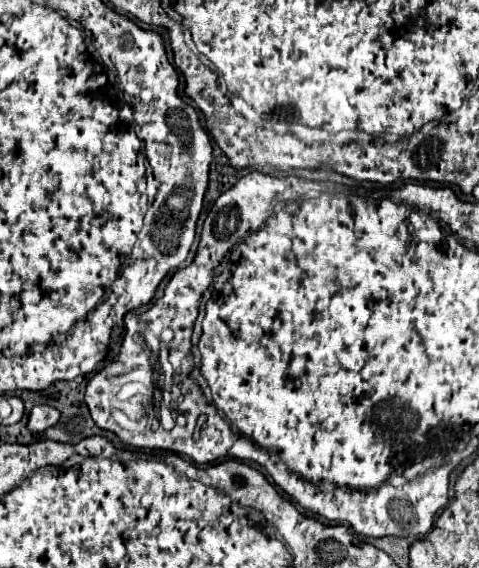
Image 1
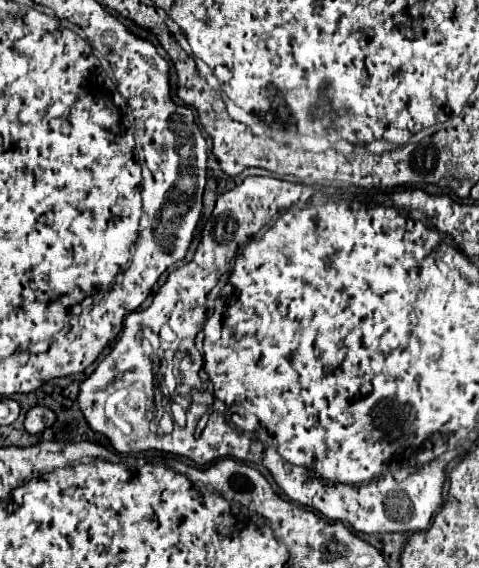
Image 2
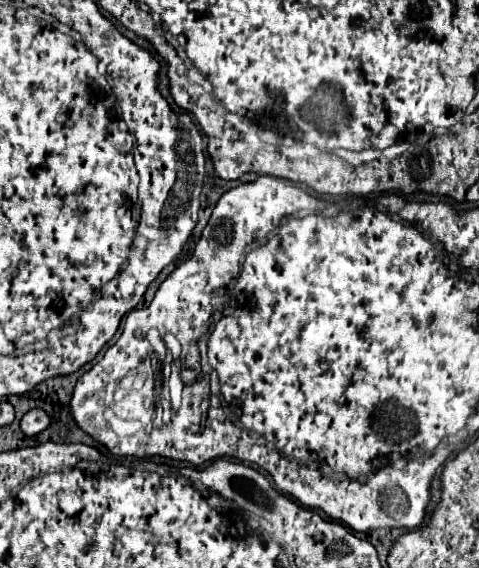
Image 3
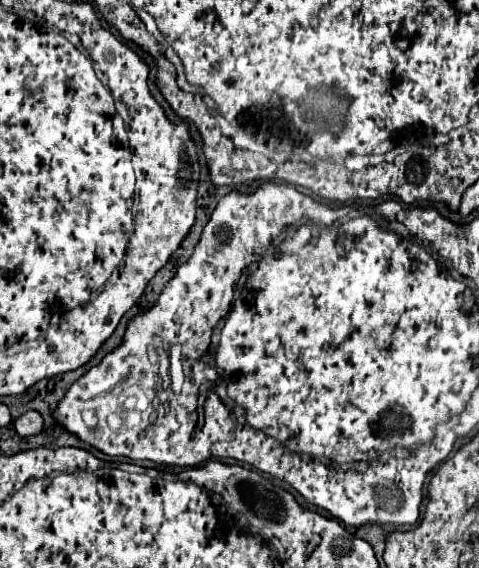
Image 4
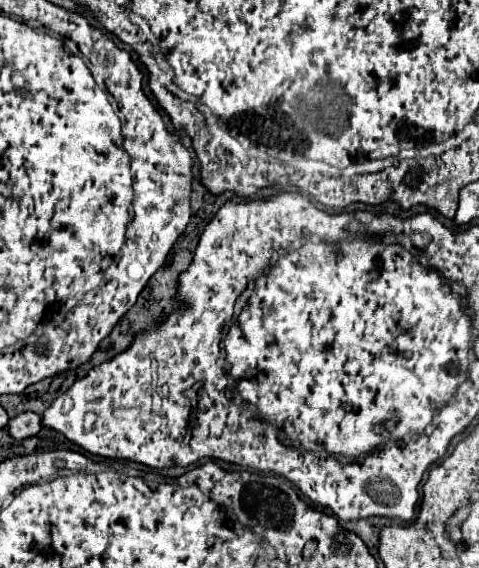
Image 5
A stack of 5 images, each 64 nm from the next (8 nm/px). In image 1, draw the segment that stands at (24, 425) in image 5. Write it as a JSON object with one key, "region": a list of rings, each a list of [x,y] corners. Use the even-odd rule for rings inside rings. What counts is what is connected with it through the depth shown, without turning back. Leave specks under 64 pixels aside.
{"region":[[[48,404],[34,406],[28,418],[28,428],[32,432],[44,432],[46,428],[58,424],[58,420],[60,420],[60,412],[54,406],[48,406]]]}

